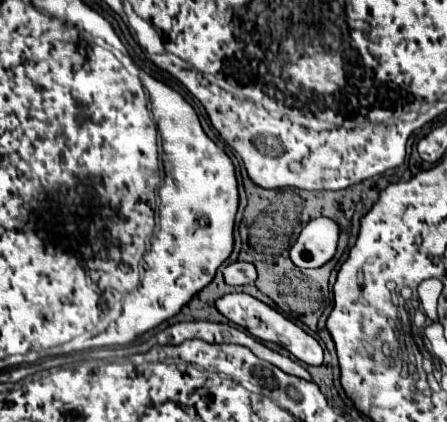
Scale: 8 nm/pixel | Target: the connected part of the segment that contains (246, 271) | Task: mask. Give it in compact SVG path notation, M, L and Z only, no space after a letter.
M231 263L223 269L223 279L227 285L247 285L247 283L253 283L257 279L257 271L255 271L255 265L251 263Z

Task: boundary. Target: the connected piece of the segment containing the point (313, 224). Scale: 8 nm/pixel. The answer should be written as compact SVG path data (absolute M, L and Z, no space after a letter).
M327 217L309 221L289 251L289 259L299 269L315 269L325 265L337 249L339 225Z

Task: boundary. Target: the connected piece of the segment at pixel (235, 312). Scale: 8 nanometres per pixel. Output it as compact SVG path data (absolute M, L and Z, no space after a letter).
M229 293L229 295L223 295L221 299L215 301L215 309L221 315L225 315L231 323L247 329L253 337L263 339L263 341L273 341L273 343L285 347L299 361L303 361L307 365L321 365L323 363L323 347L311 335L307 335L301 327L297 327L295 323L285 319L275 309L271 309L265 303L261 303L259 299L255 299L255 297L247 295L247 293Z

